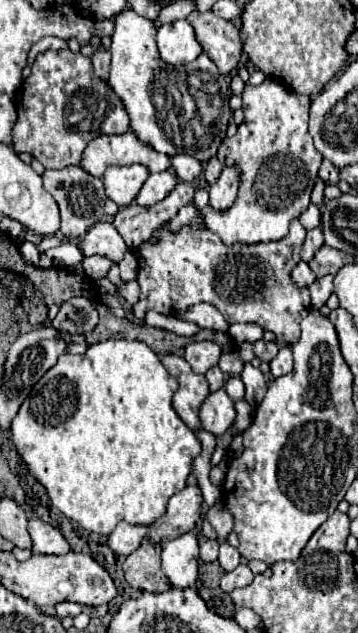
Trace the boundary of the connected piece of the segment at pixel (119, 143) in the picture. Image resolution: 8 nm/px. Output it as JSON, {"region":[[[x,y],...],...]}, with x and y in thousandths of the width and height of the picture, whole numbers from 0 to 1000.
{"region":[[[369,207],[341,213],[279,213],[246,226],[223,264],[263,280],[285,280],[307,261],[397,258],[419,270],[464,270],[475,248],[436,242],[374,216]]]}

